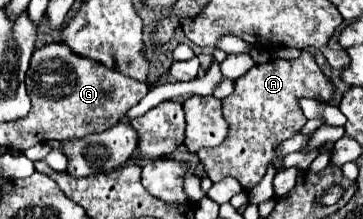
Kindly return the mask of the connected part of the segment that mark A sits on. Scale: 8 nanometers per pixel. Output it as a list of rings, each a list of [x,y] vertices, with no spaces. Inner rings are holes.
[[[303,50],[295,60],[273,58],[273,62],[255,64],[235,82],[235,92],[223,100],[223,116],[229,124],[229,136],[219,148],[201,148],[197,152],[207,176],[213,182],[233,176],[241,182],[243,190],[251,190],[265,176],[269,162],[275,162],[277,168],[281,166],[281,160],[275,158],[277,144],[295,136],[305,124],[299,100],[321,98],[331,102],[335,94],[335,84],[321,72],[309,50]]]

